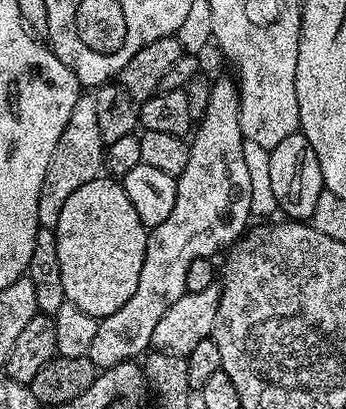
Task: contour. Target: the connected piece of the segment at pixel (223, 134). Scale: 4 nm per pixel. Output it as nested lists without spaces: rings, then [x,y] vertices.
[[[217,78],[210,89],[206,113],[202,113],[190,135],[190,161],[186,161],[186,169],[176,176],[174,210],[162,225],[149,230],[138,289],[118,313],[110,313],[100,320],[94,345],[90,345],[87,354],[96,368],[113,367],[143,356],[152,347],[154,329],[158,321],[162,321],[162,313],[186,291],[190,261],[212,259],[245,234],[244,226],[253,215],[249,170],[243,157],[244,143],[237,80]]]

